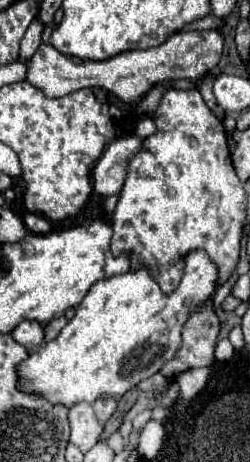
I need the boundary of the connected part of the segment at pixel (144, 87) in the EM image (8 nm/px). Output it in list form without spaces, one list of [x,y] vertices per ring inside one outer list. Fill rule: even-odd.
[[[190,30],[190,32],[176,32],[164,44],[148,50],[130,50],[122,52],[114,58],[102,62],[82,62],[74,64],[68,56],[60,54],[50,44],[40,44],[34,58],[26,60],[26,80],[44,92],[48,98],[60,98],[72,94],[80,88],[96,86],[102,90],[112,92],[122,102],[136,106],[140,96],[146,94],[154,84],[164,80],[178,80],[178,78],[200,78],[208,70],[212,70],[222,56],[222,34],[210,30]]]

